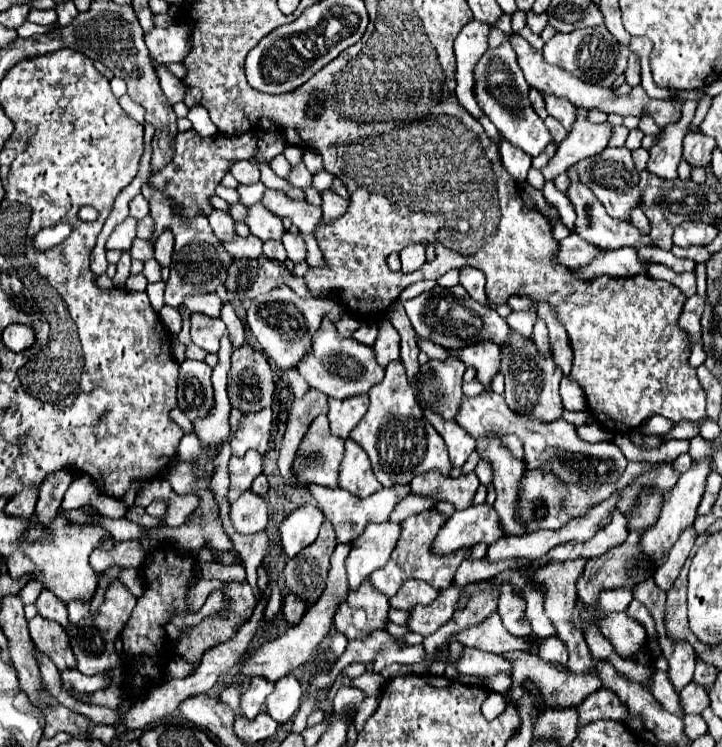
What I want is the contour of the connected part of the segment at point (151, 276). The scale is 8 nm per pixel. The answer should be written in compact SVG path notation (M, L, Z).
M147 260L145 262L145 270L147 270L147 274L145 274L145 278L149 280L149 282L159 282L161 280L161 266L159 266L159 262L157 260Z

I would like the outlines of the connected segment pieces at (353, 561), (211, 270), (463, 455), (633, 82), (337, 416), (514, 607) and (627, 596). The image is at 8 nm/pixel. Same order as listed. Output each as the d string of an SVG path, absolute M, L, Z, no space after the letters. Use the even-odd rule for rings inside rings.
M383 522L383 524L369 524L365 532L353 540L353 548L345 562L351 590L357 590L357 586L361 586L361 582L369 578L373 570L385 566L389 554L395 548L397 538L399 538L399 524Z
M143 186L143 196L149 202L149 216L155 222L155 232L149 238L149 244L155 244L157 236L163 230L171 230L175 236L175 250L173 250L173 262L171 262L171 276L169 276L169 298L165 298L167 306L181 306L187 296L199 296L199 294L213 294L217 286L225 284L227 268L233 264L233 256L225 250L225 246L217 240L213 234L207 218L197 216L193 220L181 220L177 214L173 214L173 208L169 206L171 200L163 196L159 190L153 190L151 186Z
M425 412L425 416L435 426L435 430L443 436L449 450L451 464L461 468L471 452L475 450L475 440L457 422L445 422L439 414L433 414L433 412Z
M631 54L629 56L629 66L625 70L625 82L629 86L637 86L639 84L639 74L641 74L641 68L639 68L639 58L637 54Z
M353 396L345 400L329 398L329 424L331 424L331 434L347 440L349 432L359 424L359 420L365 416L369 408L369 396Z
M505 584L501 588L501 596L499 596L499 614L501 620L505 624L505 628L513 634L513 636L531 636L531 628L529 624L523 622L523 612L525 612L525 602L519 600L511 588Z
M602 590L599 594L598 610L601 614L611 614L613 610L627 610L629 602L633 600L631 590Z

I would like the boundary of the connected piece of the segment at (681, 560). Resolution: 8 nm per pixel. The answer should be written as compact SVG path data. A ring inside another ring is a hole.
M693 526L685 528L683 534L679 536L679 540L675 542L675 546L671 548L667 560L665 560L665 562L659 566L659 570L655 572L653 580L655 580L655 584L657 584L663 592L667 592L667 590L673 586L673 582L677 580L677 576L679 576L679 572L681 572L687 556L689 556L689 552L691 552L691 548L693 548L693 544L695 544L695 538L697 538L697 534L695 534Z

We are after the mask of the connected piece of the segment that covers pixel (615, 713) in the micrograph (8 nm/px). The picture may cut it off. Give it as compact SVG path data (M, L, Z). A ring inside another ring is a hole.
M597 690L593 694L589 694L589 698L585 698L579 706L577 706L577 728L585 726L589 722L595 722L599 718L603 720L625 720L627 718L627 710L625 706L619 702L619 698L611 692L611 690Z

